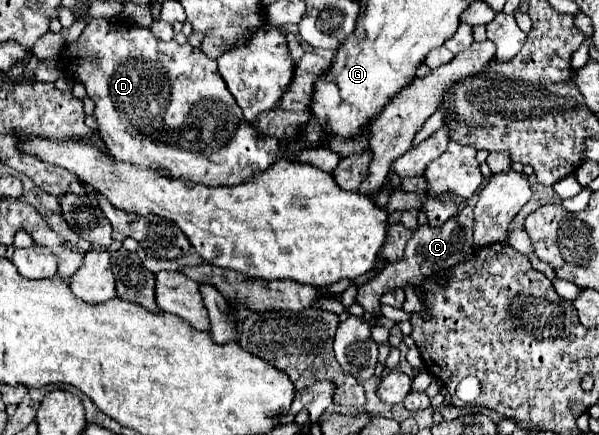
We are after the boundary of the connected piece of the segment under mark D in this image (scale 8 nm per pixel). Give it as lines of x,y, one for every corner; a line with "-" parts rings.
93,18
79,40
61,52
61,60
67,66
65,72
85,84
87,96
95,102
95,118
99,124
97,132
105,140
109,152
121,162
155,166
165,176
197,184
235,186
267,170
281,156
277,138
261,136
243,118
241,108
219,76
217,60
207,58
191,44
181,46
175,40
163,42
155,38
149,28

